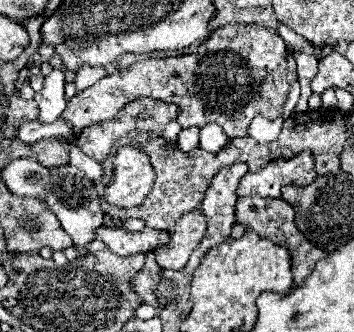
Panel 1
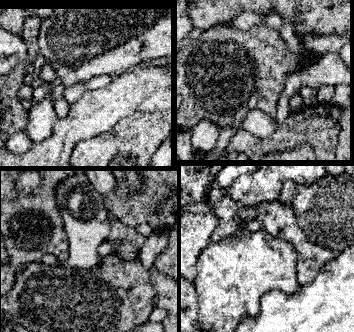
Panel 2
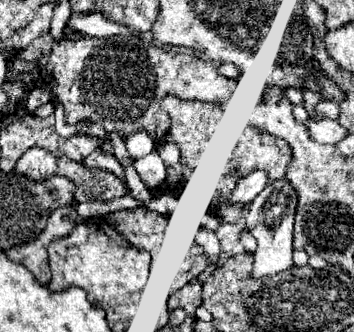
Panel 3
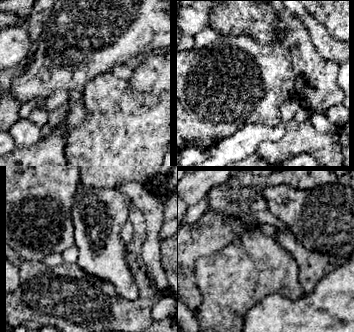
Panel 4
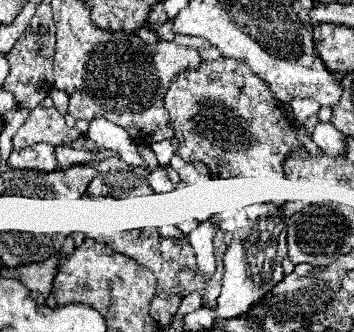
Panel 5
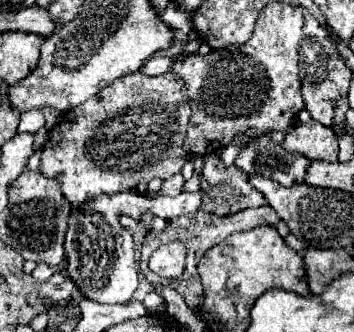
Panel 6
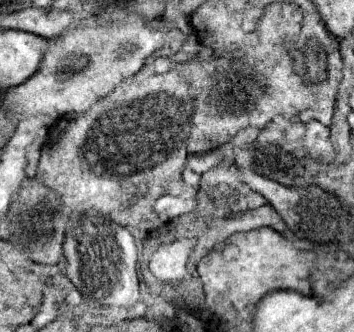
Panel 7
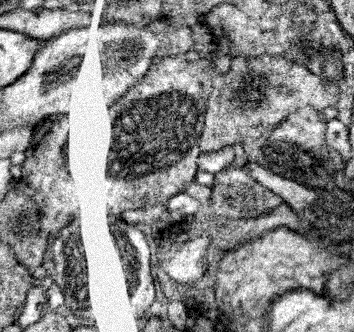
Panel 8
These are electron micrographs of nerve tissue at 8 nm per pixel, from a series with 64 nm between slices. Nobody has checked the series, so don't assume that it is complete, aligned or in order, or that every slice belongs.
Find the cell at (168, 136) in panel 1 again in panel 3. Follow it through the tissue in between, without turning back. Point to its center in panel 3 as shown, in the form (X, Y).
(166, 151)

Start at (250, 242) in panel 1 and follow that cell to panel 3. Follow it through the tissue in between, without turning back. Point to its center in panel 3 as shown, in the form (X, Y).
(114, 275)

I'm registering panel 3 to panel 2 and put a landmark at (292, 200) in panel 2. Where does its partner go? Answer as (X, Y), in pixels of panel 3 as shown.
(51, 195)

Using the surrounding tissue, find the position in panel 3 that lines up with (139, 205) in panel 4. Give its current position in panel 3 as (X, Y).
(230, 210)

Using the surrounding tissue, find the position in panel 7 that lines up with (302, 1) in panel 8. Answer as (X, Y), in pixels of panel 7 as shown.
(287, 2)

